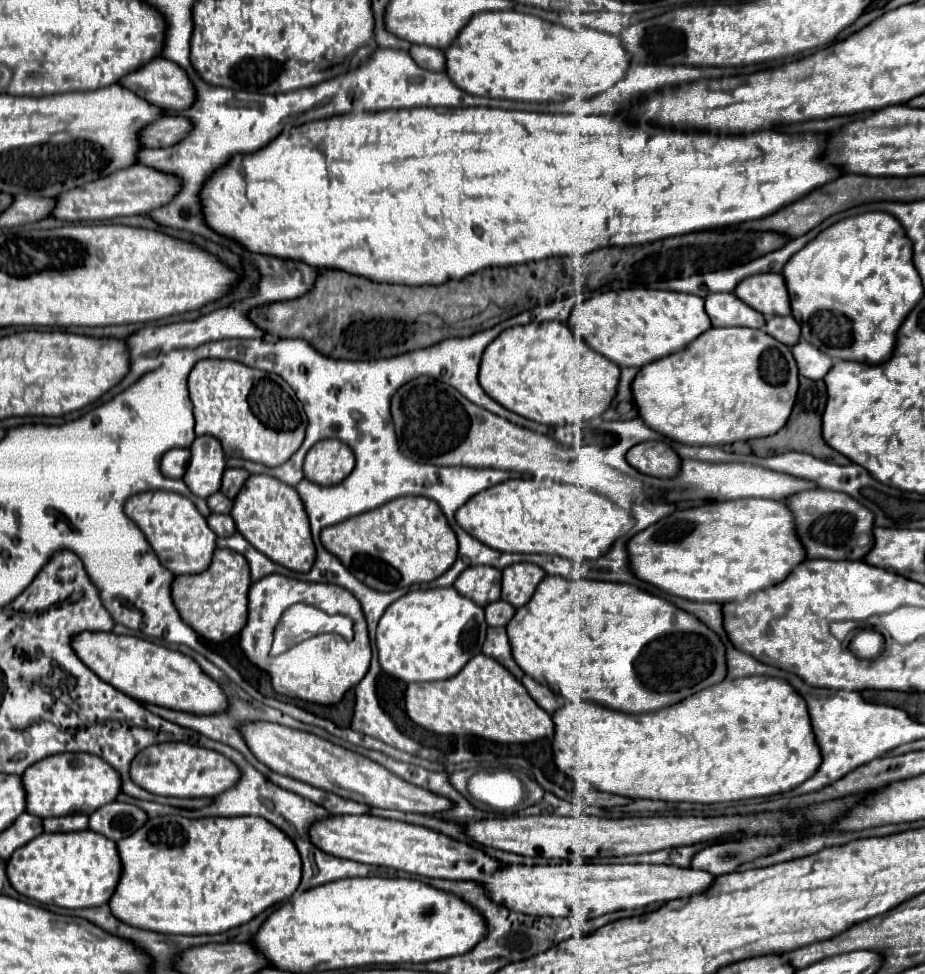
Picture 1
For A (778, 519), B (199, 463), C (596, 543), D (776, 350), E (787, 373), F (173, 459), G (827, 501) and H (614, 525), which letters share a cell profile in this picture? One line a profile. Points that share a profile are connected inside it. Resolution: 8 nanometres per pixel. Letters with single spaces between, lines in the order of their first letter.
A
B
C H
D E
F
G

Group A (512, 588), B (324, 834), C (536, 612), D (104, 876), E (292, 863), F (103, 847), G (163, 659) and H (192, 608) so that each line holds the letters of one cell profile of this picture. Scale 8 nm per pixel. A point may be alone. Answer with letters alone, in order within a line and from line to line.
A
B
C
D F
E
G
H

